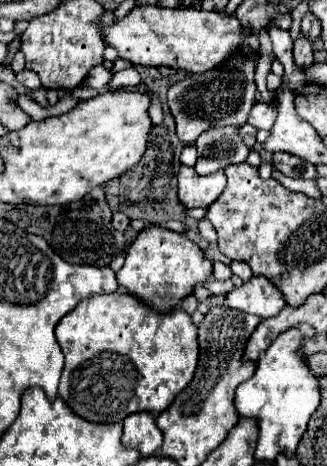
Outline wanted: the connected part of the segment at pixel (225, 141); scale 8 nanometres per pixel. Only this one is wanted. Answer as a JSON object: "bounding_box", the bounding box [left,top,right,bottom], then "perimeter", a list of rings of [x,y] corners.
{"bounding_box":[198,126,250,174],"perimeter":[[[216,126],[204,132],[204,142],[198,142],[198,174],[212,174],[248,158],[250,150],[242,142],[238,130],[238,126]]]}

